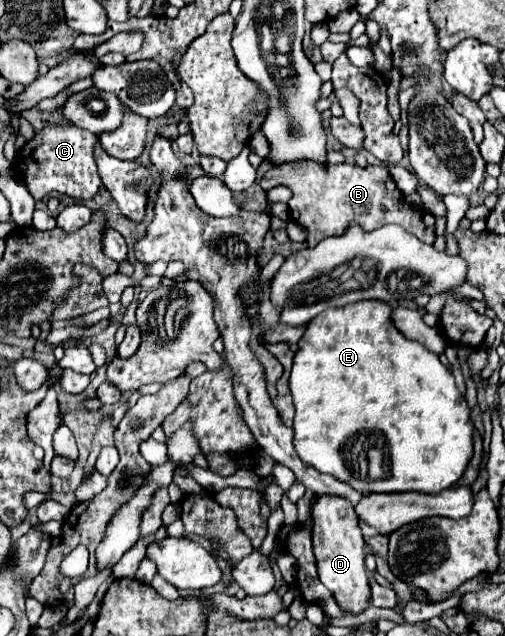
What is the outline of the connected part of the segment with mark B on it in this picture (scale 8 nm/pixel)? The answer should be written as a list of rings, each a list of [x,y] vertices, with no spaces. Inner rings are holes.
[[[294,163],[272,167],[260,181],[264,191],[270,191],[276,185],[284,185],[292,191],[288,201],[290,217],[300,227],[308,231],[306,245],[312,249],[326,237],[342,235],[348,229],[350,221],[358,221],[364,231],[374,231],[388,223],[398,223],[420,241],[432,245],[436,241],[436,219],[426,209],[414,209],[404,203],[404,197],[396,183],[392,181],[386,167],[358,167],[358,165],[328,165],[328,163]]]

